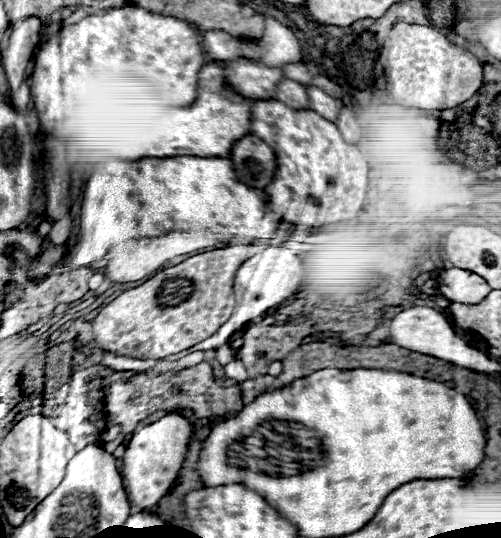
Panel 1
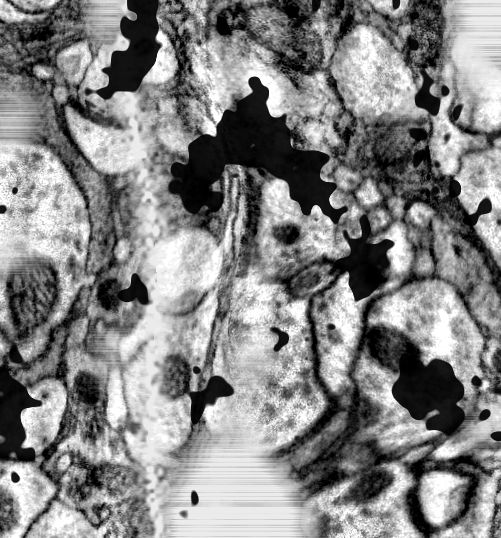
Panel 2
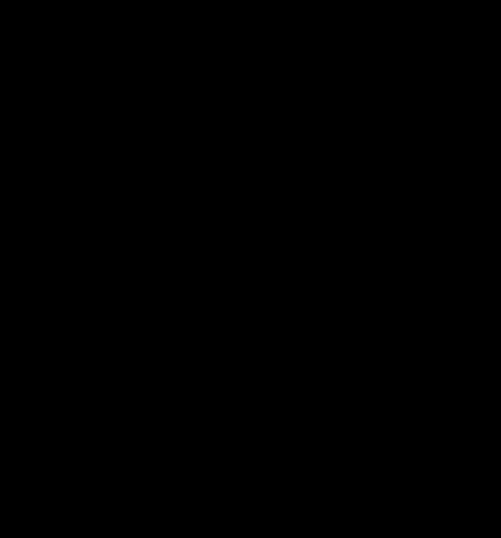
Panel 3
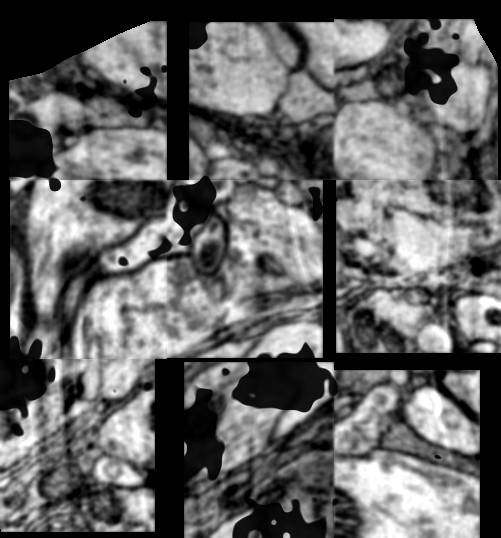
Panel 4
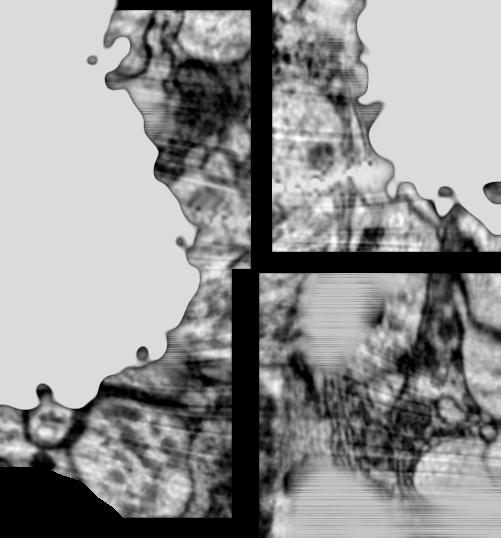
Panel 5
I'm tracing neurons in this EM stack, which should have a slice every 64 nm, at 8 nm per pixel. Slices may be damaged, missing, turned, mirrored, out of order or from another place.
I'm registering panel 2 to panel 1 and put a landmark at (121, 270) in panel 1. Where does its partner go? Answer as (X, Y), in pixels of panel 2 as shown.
(218, 424)

